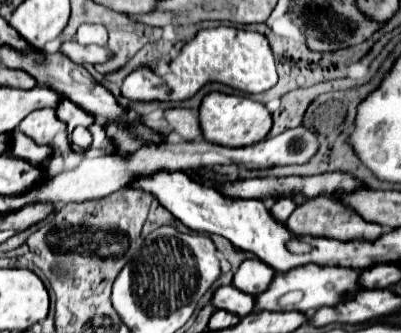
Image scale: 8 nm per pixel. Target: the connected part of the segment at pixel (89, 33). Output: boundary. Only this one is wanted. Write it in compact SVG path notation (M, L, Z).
M83 24L83 26L79 26L79 30L75 34L75 40L83 46L87 46L87 44L105 46L107 38L109 38L109 34L103 24Z

